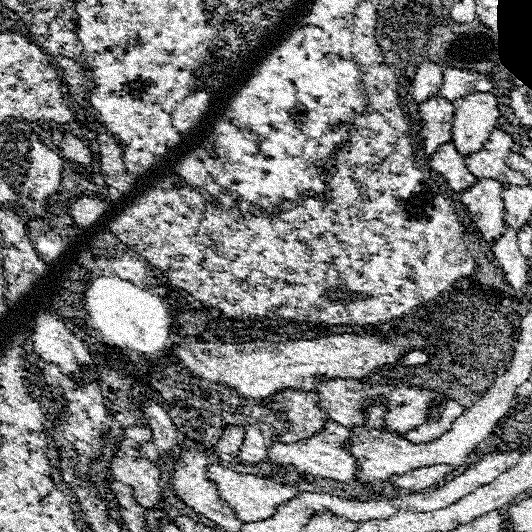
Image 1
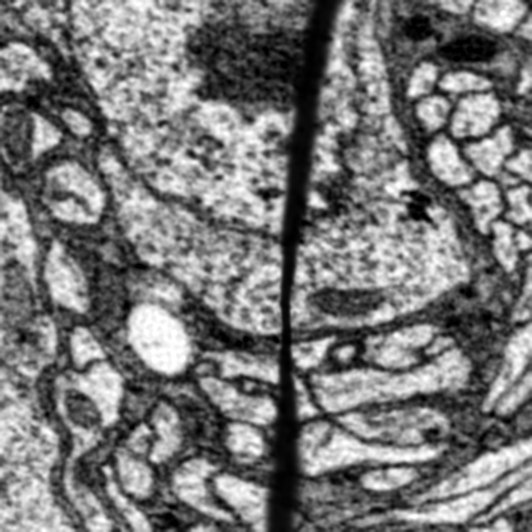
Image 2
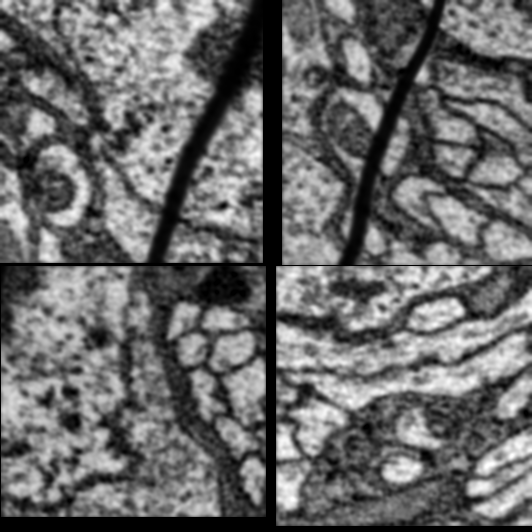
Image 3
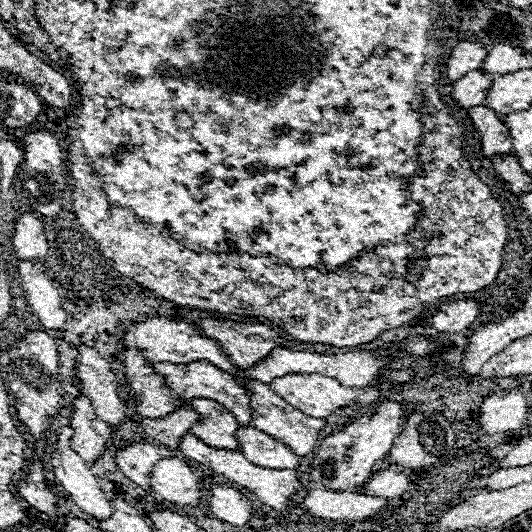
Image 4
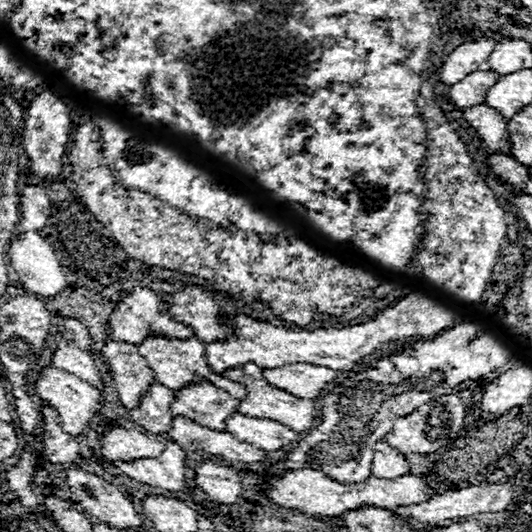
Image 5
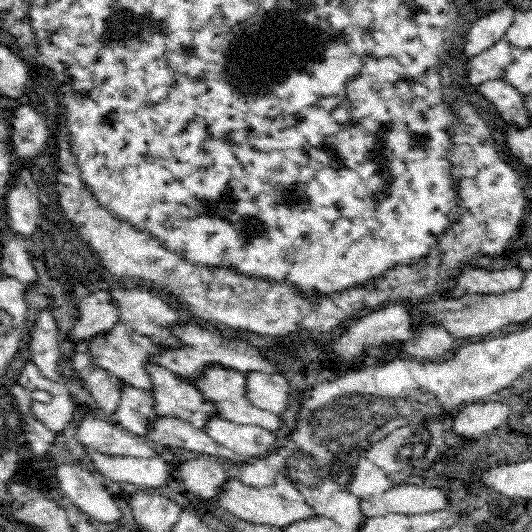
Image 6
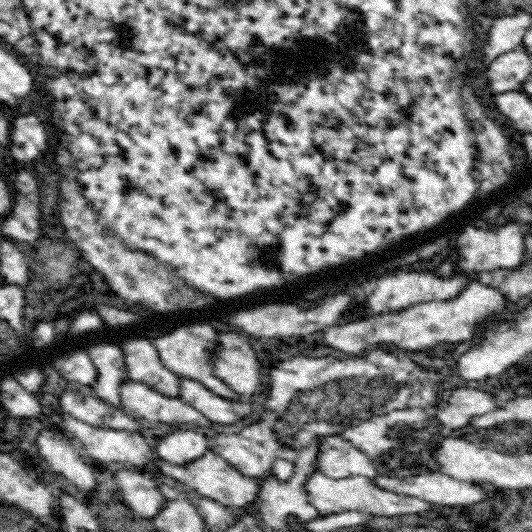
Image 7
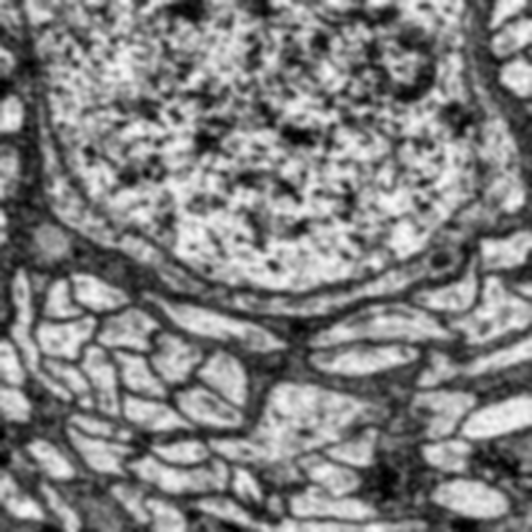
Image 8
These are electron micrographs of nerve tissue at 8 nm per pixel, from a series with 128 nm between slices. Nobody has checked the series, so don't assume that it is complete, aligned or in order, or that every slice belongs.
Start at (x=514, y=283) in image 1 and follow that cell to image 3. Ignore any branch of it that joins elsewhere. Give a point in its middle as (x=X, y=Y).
(x=254, y=472)

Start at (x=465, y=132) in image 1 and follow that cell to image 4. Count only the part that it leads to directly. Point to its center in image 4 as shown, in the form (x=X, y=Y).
(x=513, y=93)

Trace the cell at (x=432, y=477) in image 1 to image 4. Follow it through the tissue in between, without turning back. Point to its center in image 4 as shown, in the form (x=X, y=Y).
(x=387, y=484)

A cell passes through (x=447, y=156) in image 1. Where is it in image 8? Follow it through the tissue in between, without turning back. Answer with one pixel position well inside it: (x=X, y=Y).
(x=526, y=81)

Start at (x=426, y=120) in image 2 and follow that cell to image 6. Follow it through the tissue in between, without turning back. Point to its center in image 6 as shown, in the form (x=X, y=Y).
(x=491, y=64)

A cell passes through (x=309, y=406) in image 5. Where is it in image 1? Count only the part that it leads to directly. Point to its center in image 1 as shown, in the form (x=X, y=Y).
(x=378, y=456)

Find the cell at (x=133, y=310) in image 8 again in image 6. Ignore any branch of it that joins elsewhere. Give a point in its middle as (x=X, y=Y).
(x=199, y=347)

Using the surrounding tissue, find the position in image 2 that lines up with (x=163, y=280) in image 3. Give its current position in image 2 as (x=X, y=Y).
(x=410, y=30)

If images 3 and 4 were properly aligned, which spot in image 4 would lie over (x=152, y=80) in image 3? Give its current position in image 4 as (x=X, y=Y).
(x=132, y=75)

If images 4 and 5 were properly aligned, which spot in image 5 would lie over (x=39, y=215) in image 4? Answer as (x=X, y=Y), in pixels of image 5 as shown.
(x=47, y=202)

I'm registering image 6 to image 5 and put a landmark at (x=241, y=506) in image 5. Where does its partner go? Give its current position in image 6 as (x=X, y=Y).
(x=235, y=515)

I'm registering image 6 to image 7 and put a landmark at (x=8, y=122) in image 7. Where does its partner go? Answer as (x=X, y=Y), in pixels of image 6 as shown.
(x=1, y=104)

